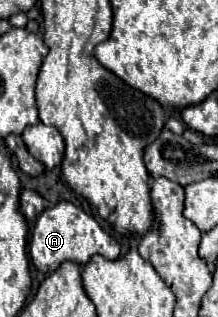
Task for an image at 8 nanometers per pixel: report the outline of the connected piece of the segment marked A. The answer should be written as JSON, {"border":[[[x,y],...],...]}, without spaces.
{"border":[[[60,200],[56,206],[46,208],[38,216],[32,228],[32,236],[30,236],[30,260],[38,272],[50,274],[66,260],[76,262],[76,264],[86,264],[94,254],[100,254],[108,260],[116,260],[120,256],[120,246],[82,208],[74,206],[72,202]]]}

